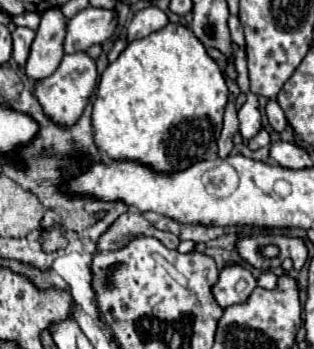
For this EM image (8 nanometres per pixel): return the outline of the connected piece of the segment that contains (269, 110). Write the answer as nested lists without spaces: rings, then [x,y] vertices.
[[[269,99],[267,101],[267,107],[265,107],[265,113],[267,113],[267,119],[269,119],[269,125],[275,129],[275,131],[283,131],[285,125],[287,125],[287,119],[279,107],[279,103],[275,99]]]

